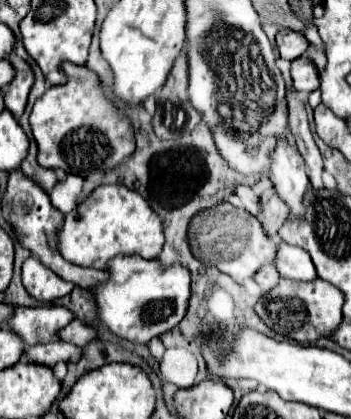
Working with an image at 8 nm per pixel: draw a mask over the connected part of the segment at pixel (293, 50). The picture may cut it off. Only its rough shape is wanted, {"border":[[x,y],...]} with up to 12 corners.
{"border":[[292,29],[276,33],[282,59],[294,61],[306,53],[308,41]]}

